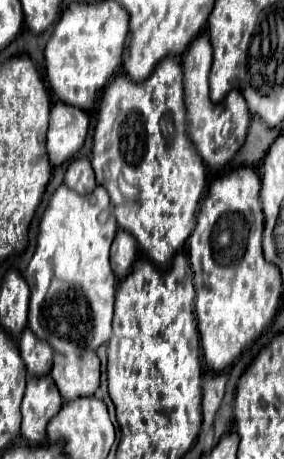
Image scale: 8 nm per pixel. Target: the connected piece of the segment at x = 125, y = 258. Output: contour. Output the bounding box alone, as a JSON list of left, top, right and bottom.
[111,231,137,279]

